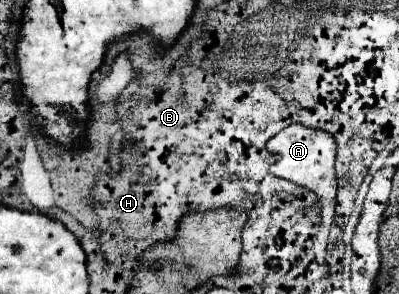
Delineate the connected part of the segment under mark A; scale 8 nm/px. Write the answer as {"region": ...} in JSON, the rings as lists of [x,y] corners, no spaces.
{"region":[[[290,125],[282,129],[276,137],[272,137],[266,145],[266,149],[276,155],[276,161],[270,165],[270,173],[282,179],[288,179],[296,185],[306,187],[308,191],[316,193],[322,205],[322,219],[328,227],[334,217],[334,205],[336,205],[336,141],[330,133],[308,129],[304,125]]]}

